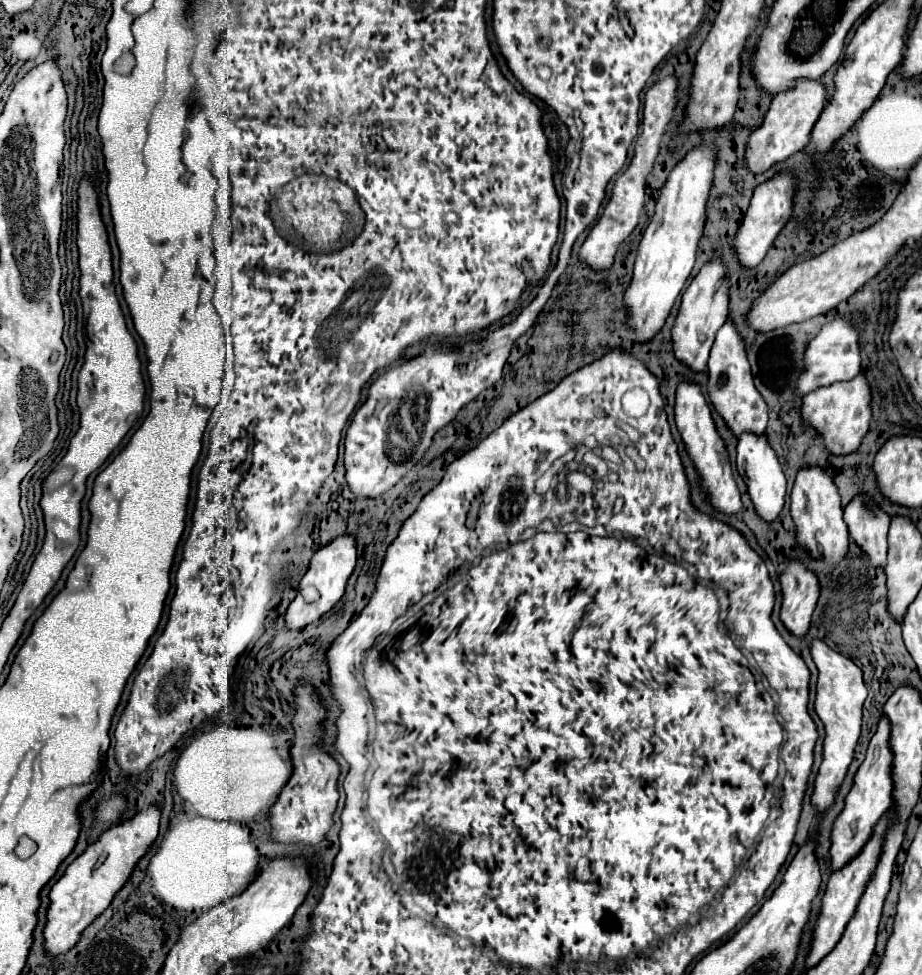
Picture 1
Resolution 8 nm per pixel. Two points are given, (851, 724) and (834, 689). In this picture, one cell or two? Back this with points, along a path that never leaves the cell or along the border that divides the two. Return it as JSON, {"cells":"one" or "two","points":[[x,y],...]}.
{"cells":"one","points":[[837,706]]}

